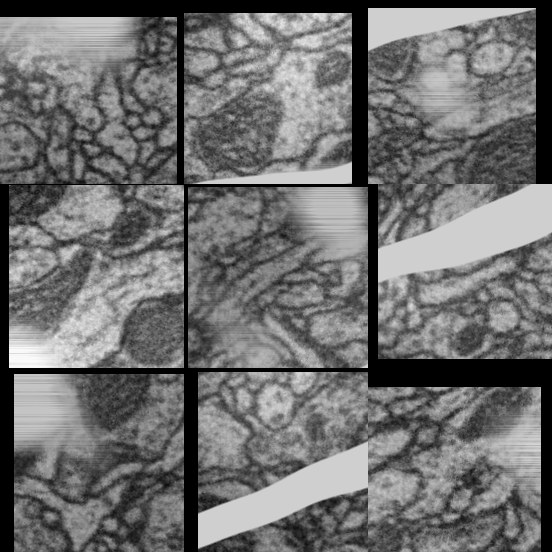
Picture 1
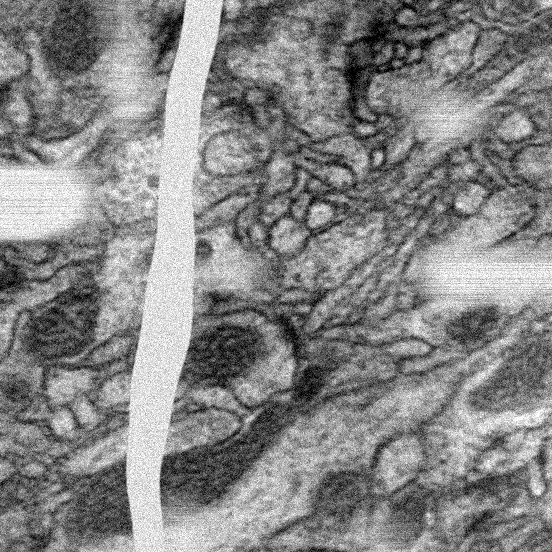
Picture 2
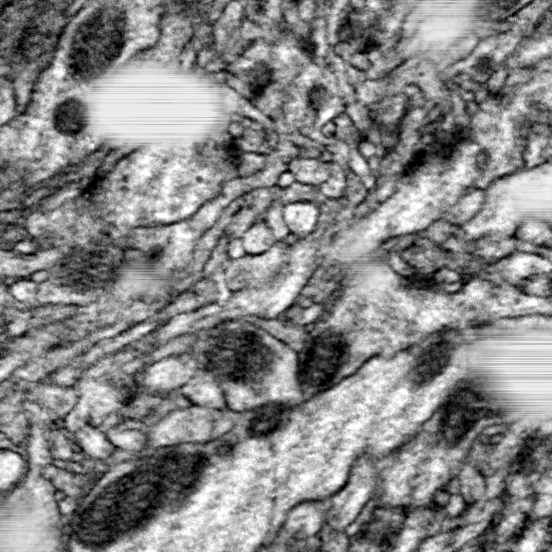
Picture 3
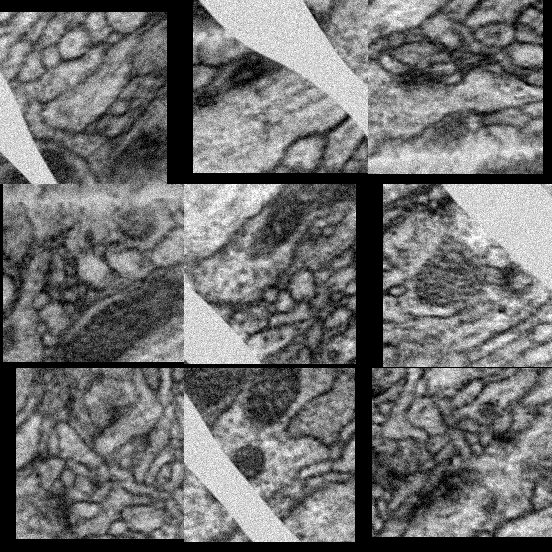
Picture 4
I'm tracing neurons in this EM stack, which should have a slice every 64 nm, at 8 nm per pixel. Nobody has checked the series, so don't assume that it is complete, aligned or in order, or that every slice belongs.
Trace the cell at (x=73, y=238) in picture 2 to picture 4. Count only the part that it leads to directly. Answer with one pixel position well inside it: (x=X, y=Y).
(x=498, y=258)

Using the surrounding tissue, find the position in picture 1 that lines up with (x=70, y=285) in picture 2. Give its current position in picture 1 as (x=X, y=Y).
(x=239, y=96)

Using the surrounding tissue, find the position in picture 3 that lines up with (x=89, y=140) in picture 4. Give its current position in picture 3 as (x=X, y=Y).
(x=283, y=325)

